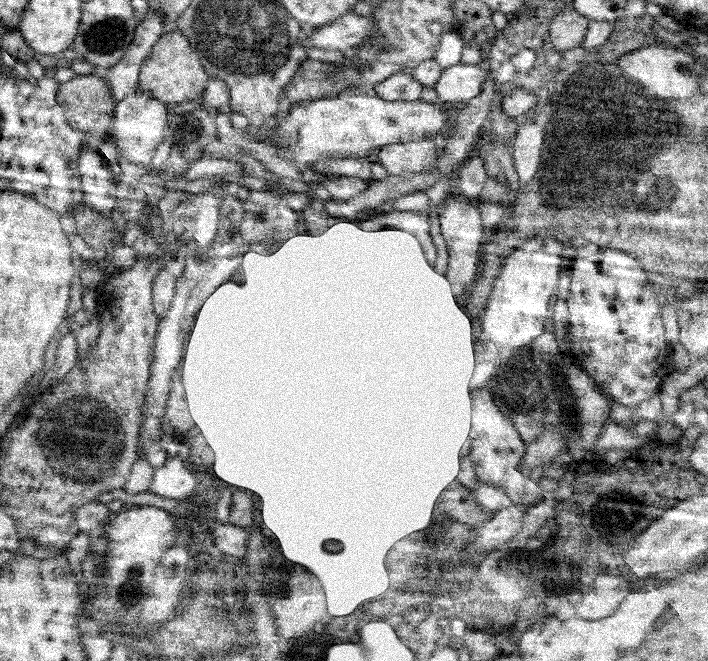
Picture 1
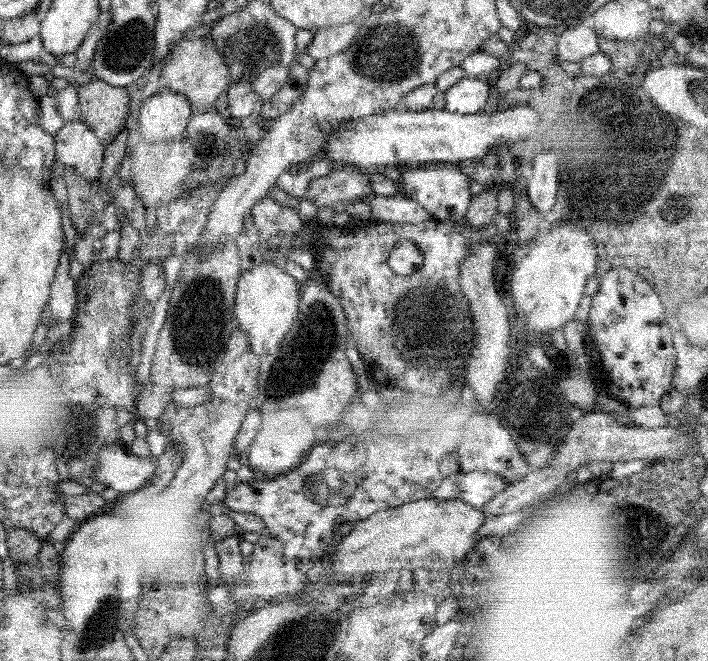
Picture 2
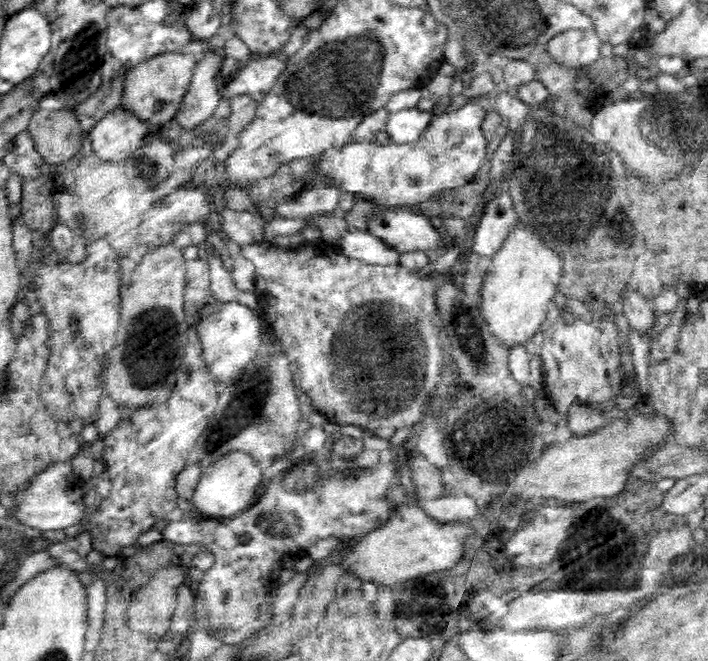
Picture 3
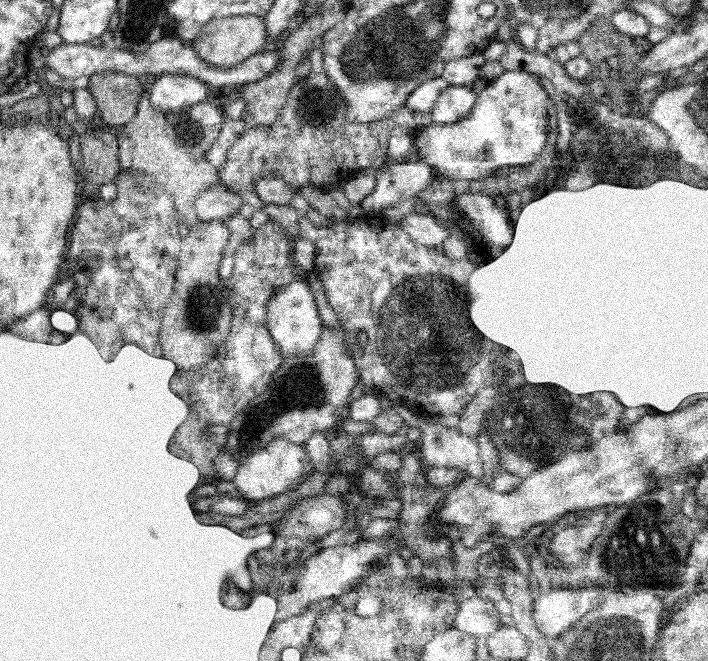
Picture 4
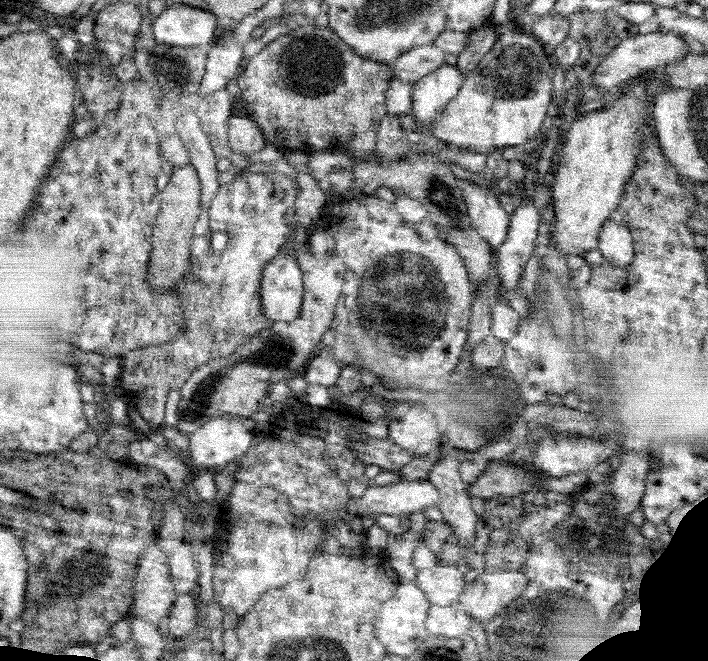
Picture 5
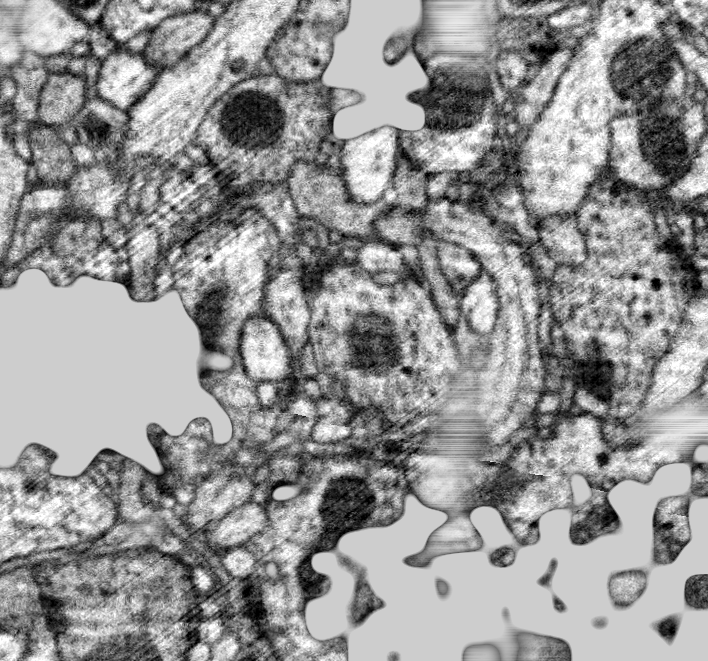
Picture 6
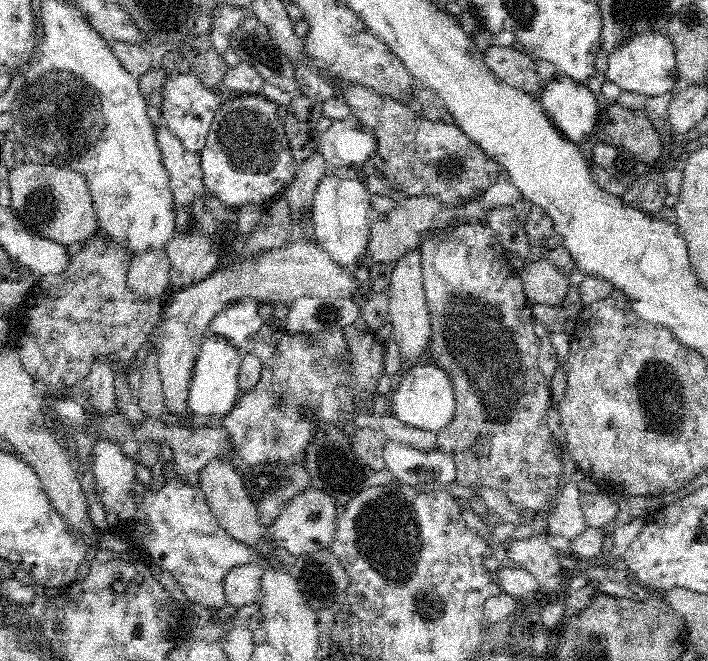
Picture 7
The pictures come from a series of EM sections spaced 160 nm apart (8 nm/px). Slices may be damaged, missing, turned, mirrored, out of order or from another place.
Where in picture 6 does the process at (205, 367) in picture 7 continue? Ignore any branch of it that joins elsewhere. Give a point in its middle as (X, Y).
(480, 300)

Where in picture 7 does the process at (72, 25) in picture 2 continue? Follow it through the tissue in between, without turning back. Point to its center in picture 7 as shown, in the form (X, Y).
(645, 64)

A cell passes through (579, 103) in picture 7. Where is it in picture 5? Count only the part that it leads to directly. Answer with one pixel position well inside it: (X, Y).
(187, 26)

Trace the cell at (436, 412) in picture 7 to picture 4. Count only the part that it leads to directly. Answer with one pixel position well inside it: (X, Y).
(295, 325)

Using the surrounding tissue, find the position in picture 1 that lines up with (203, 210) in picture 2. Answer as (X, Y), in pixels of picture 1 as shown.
(189, 198)

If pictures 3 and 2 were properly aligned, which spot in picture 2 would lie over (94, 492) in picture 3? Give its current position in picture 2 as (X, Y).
(142, 459)

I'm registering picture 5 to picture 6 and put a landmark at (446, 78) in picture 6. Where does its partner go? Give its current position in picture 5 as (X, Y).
(510, 54)

